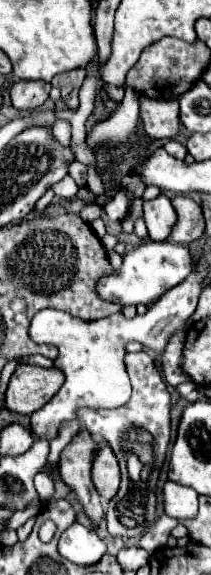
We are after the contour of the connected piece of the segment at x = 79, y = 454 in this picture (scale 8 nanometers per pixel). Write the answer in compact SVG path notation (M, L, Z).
M81 428L79 434L71 440L71 444L61 452L59 470L61 478L65 476L63 482L77 494L77 500L83 506L87 518L95 526L99 526L105 512L101 506L101 496L97 496L97 490L91 482L91 460L95 450L97 442L85 428Z

